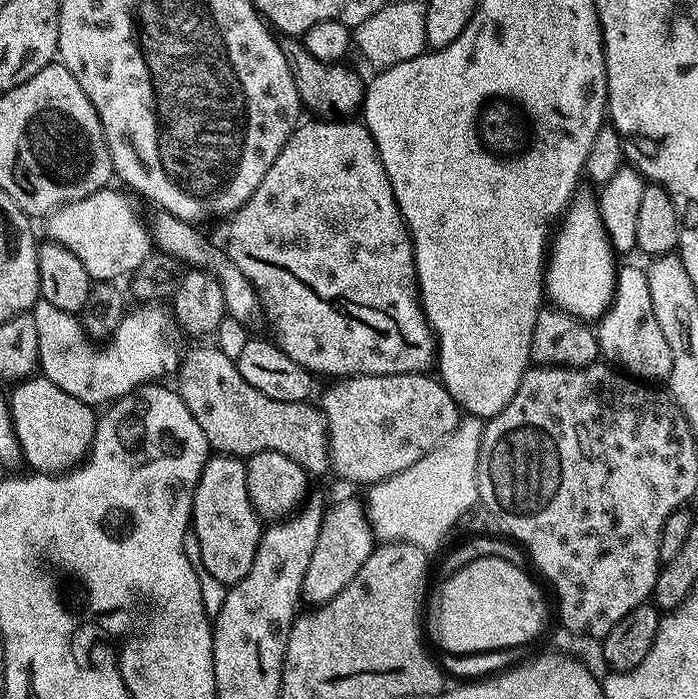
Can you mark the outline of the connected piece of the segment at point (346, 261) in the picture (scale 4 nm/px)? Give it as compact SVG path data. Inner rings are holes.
M312 118L301 123L292 131L286 146L274 158L274 166L266 170L258 190L254 190L251 198L227 221L228 257L237 264L238 270L245 275L256 292L258 308L264 311L268 324L272 327L271 339L298 366L317 377L343 378L372 375L406 375L408 373L427 373L438 352L438 340L433 326L425 315L425 306L421 303L421 289L417 279L417 252L413 247L413 236L404 220L403 213L394 196L390 178L386 174L386 166L382 166L382 158L378 154L378 146L363 123L352 118Z

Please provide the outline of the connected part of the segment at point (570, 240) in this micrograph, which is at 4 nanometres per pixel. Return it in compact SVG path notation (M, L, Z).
M588 196L569 199L559 222L560 229L556 237L554 232L546 252L546 267L542 272L543 291L547 299L549 296L553 300L551 303L565 315L583 322L599 321L615 298L618 269L618 256L600 216L599 203Z

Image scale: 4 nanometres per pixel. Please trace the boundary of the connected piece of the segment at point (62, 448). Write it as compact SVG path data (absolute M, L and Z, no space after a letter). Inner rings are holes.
M43 374L19 383L15 388L10 394L12 421L27 467L32 467L31 471L36 474L57 477L82 465L96 439L97 409L74 398L74 394L62 390Z

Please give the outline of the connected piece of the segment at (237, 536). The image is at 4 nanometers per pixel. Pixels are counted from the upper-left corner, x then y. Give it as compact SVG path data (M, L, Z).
M213 455L206 462L192 499L191 531L196 536L198 559L206 565L206 570L218 578L225 586L240 581L254 564L254 554L258 550L261 519L252 509L246 490L246 478L243 459Z

